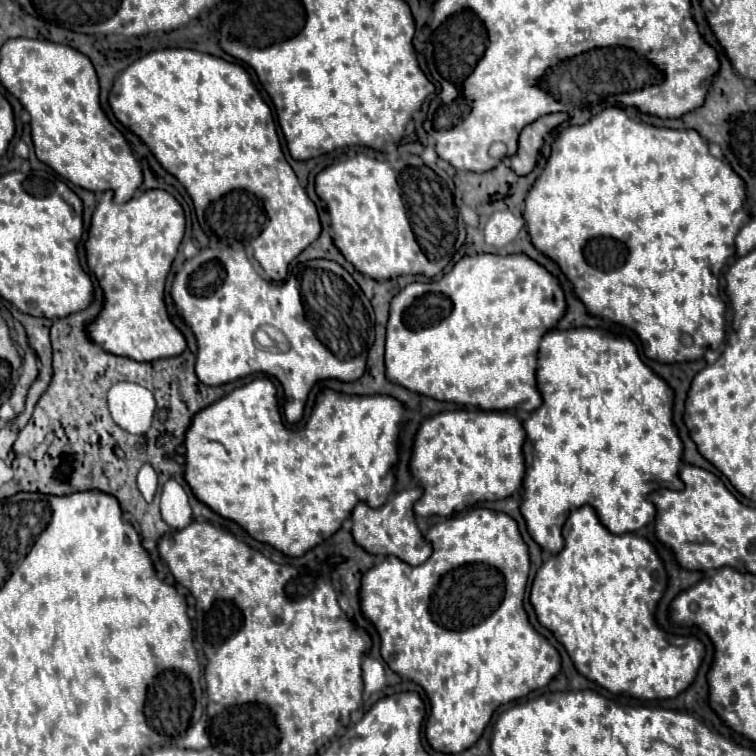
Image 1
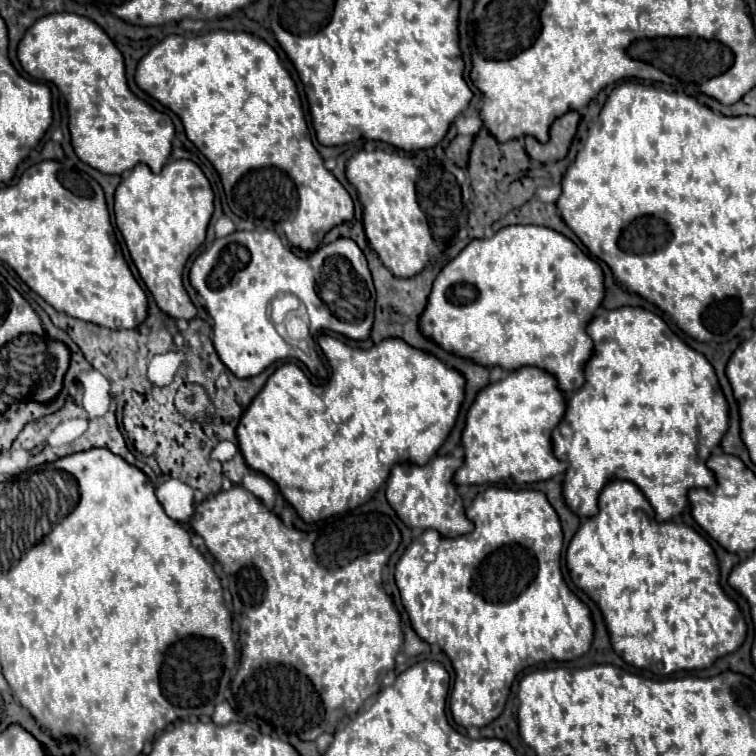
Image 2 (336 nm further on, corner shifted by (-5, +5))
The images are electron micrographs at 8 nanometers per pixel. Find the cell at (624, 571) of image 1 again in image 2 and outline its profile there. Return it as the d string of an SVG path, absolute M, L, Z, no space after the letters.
M612 481L600 493L600 511L588 517L568 545L566 561L572 581L584 589L602 609L614 651L630 665L650 669L654 663L664 667L664 675L674 671L704 669L718 657L736 651L748 625L740 607L720 587L718 559L712 545L692 527L672 521L656 521L642 509L652 509L644 493L632 481Z

